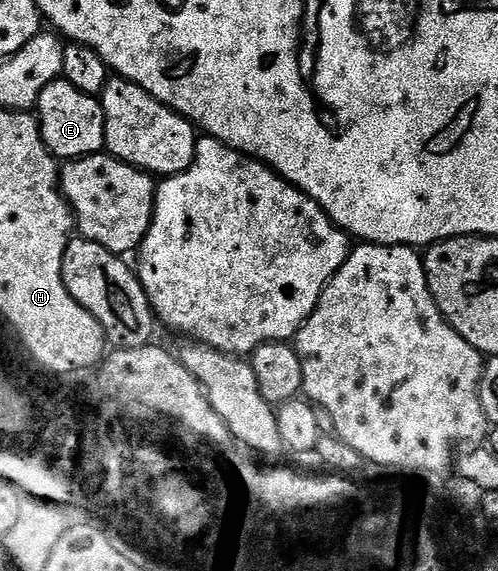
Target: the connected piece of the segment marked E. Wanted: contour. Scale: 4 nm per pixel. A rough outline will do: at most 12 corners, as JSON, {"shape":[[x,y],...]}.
{"shape":[[47,84],[35,107],[58,160],[105,150],[100,97]]}

